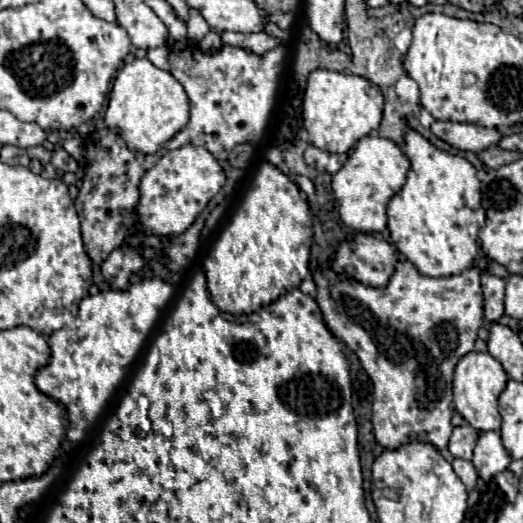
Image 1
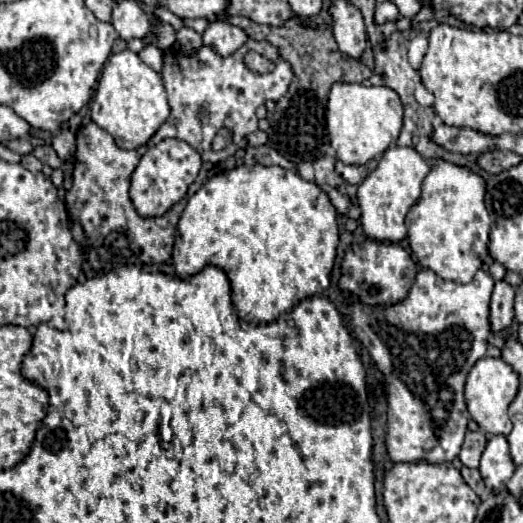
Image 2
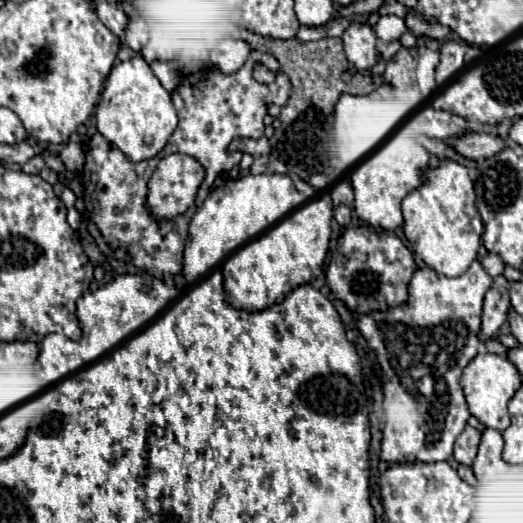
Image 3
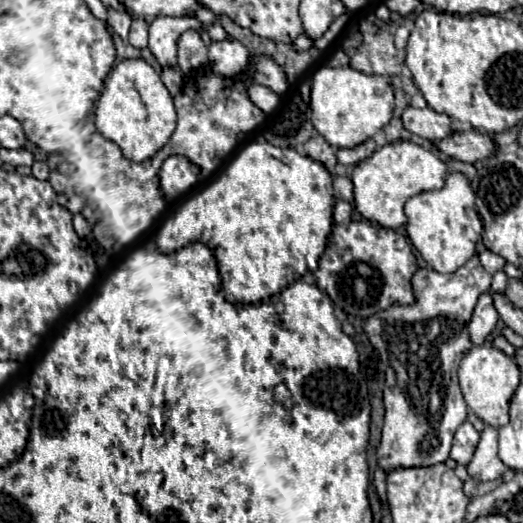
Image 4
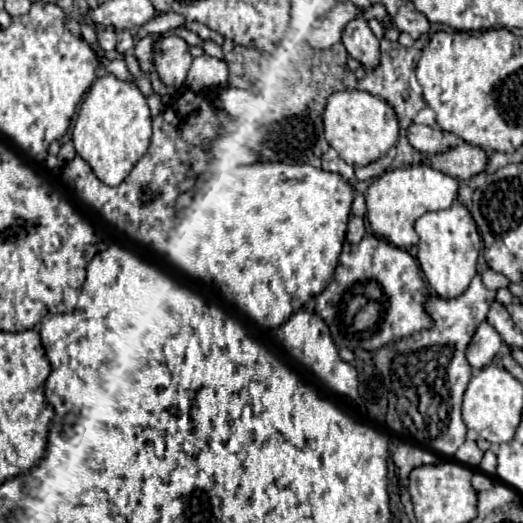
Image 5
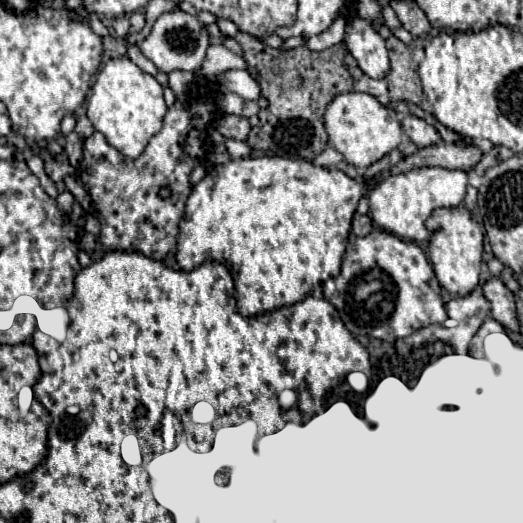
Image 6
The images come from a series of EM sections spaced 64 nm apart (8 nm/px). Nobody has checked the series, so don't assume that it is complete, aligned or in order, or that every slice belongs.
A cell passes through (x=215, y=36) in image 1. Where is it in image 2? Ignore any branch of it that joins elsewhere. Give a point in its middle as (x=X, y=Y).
(x=189, y=40)

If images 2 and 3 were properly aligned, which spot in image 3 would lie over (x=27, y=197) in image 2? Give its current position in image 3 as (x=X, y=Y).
(x=36, y=210)

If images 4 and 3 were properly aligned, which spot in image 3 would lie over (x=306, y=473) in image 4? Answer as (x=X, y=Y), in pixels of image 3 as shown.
(x=309, y=476)

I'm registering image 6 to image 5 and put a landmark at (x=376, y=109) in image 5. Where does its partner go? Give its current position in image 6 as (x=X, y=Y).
(x=377, y=108)

